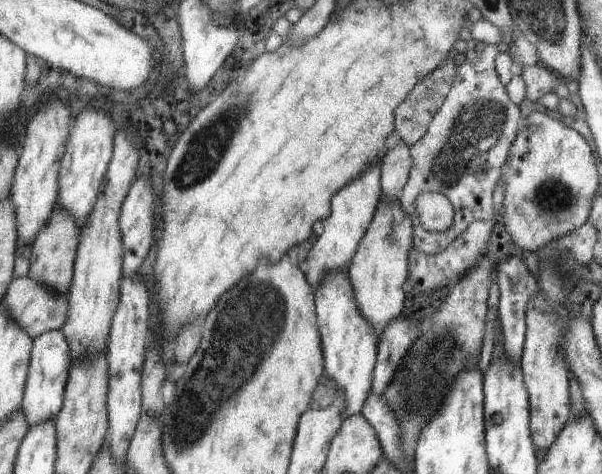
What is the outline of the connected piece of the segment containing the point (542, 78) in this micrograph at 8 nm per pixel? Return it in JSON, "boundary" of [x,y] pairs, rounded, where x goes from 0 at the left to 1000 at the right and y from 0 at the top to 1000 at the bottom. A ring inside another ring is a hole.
{"boundary":[[[874,135],[867,146],[859,148],[865,154],[867,167],[874,177],[874,203],[884,215],[897,213],[910,196],[920,196],[922,181],[935,169],[917,148],[899,143],[892,137],[879,139]]]}

